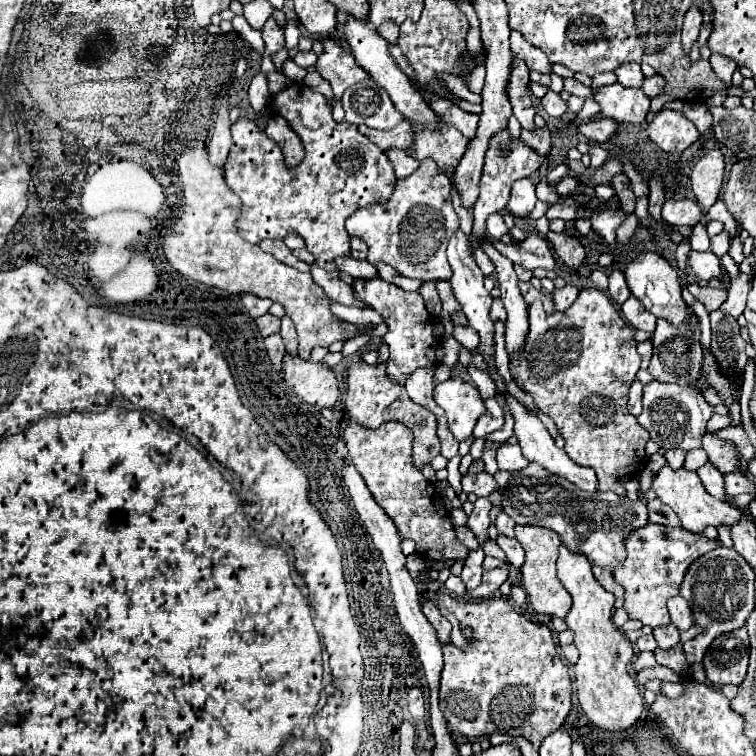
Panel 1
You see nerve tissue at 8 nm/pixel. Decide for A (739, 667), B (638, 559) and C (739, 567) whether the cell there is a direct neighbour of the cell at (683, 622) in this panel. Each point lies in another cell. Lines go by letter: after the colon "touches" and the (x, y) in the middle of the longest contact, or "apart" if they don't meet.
A: apart
B: touches (668, 608)
C: touches (688, 607)

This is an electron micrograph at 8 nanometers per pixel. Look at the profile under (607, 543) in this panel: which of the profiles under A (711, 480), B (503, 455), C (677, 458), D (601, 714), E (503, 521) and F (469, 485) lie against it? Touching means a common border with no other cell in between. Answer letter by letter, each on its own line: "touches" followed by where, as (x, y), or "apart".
A: apart
B: touches (514, 471)
C: apart
D: touches (579, 552)
E: touches (510, 516)
F: touches (495, 481)

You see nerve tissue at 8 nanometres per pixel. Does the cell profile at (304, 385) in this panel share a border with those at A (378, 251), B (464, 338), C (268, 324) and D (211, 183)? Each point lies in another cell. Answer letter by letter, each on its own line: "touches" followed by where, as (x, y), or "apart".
A: apart
B: apart
C: apart
D: touches (301, 357)

